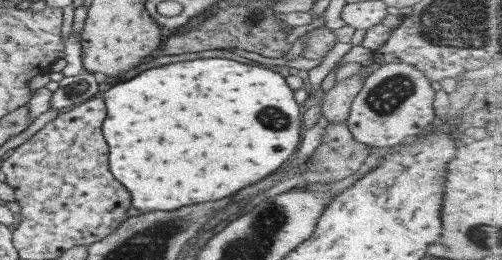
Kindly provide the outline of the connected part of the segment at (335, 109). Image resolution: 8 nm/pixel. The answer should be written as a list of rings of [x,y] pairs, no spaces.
[[[360,65],[359,69],[343,80],[336,80],[329,90],[321,94],[320,113],[333,124],[339,124],[340,121],[346,120],[352,99],[363,85],[363,75],[365,67]]]

